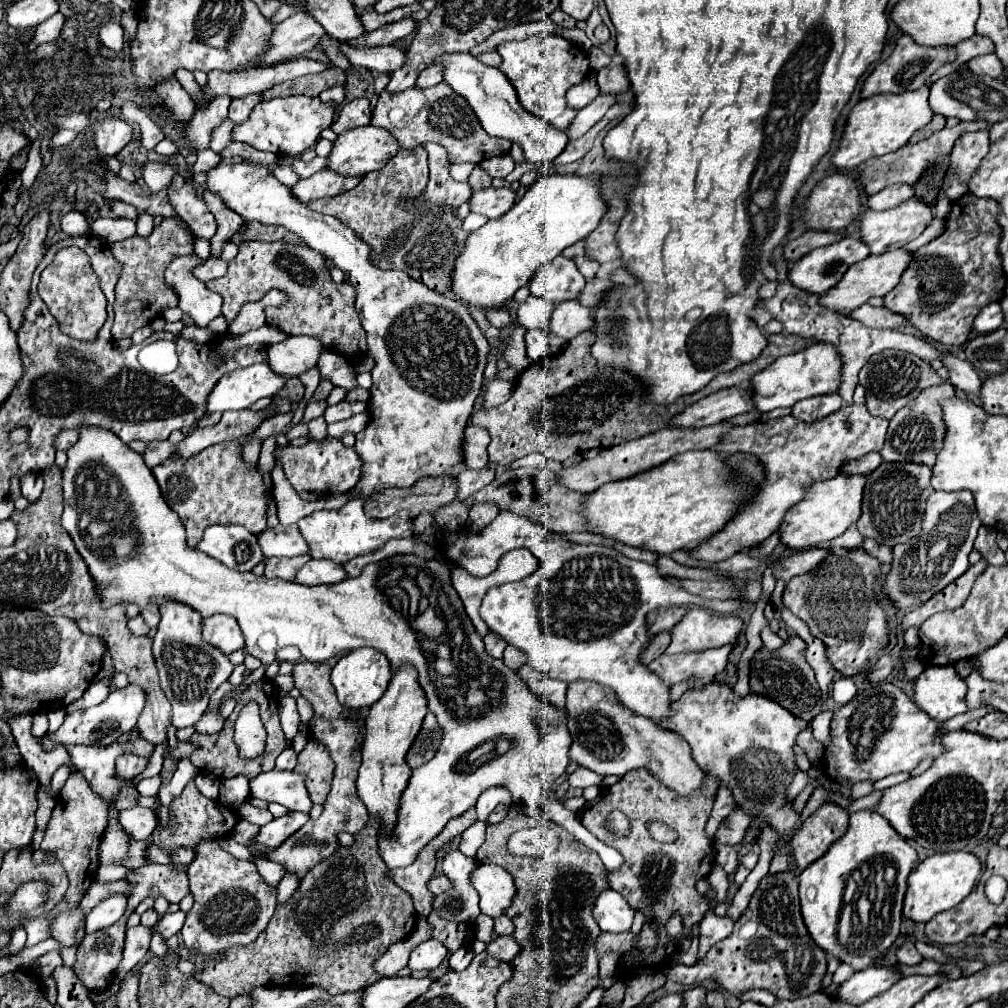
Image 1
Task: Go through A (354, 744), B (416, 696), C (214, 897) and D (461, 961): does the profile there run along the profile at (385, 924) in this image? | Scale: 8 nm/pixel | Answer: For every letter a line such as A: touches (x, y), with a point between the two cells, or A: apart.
A: touches (320, 861)
B: touches (377, 818)
C: touches (247, 943)
D: apart

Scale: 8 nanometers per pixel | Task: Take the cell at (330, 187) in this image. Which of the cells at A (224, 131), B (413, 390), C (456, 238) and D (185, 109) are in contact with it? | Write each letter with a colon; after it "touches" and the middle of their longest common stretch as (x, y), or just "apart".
A: apart
B: touches (296, 198)
C: touches (337, 193)
D: apart

